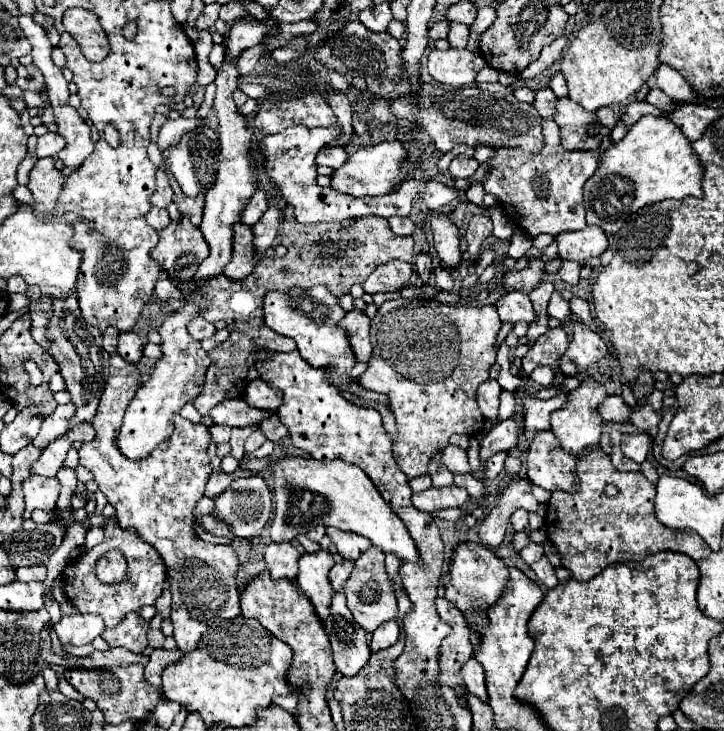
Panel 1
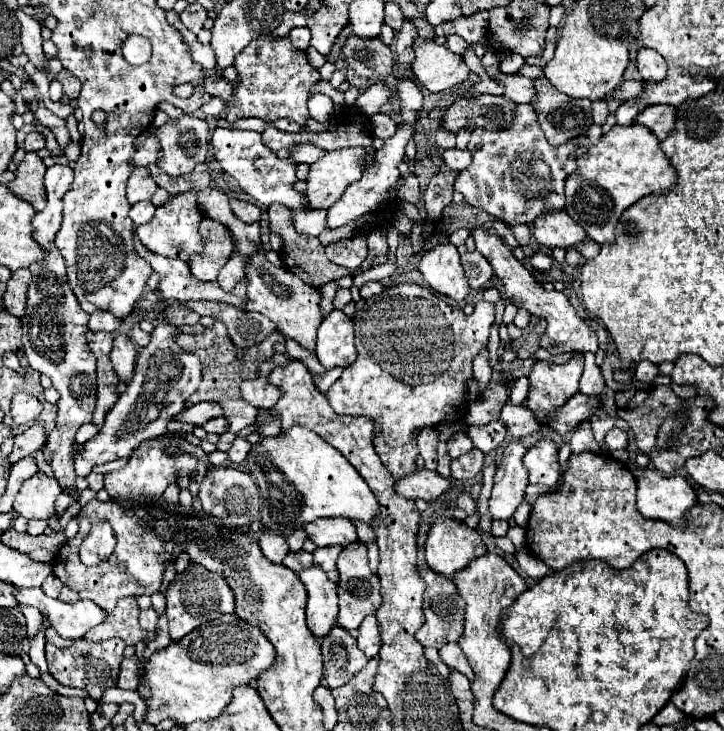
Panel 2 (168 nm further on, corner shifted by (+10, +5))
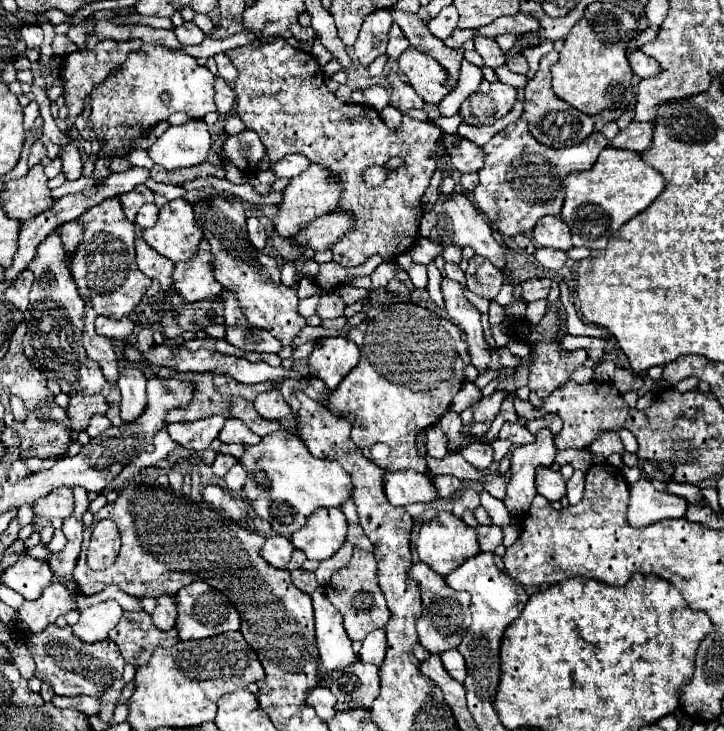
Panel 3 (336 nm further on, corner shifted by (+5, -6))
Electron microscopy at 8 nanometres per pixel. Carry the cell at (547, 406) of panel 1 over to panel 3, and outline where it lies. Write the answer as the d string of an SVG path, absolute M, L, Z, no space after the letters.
M503 423L499 435L499 439L509 439L513 445L527 445L531 443L535 437L521 425L521 423Z

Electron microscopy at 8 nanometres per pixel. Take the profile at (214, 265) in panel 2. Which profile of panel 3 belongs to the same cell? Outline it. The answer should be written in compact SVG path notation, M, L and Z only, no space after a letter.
M207 239L199 243L199 249L193 259L177 263L173 271L173 287L179 291L189 303L217 297L223 289L213 275L213 253Z

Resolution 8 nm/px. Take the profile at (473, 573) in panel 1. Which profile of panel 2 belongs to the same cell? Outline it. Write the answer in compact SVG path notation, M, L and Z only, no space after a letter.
M448 516L434 520L424 548L428 566L448 580L454 580L454 572L464 568L468 560L486 554L482 536L464 522Z

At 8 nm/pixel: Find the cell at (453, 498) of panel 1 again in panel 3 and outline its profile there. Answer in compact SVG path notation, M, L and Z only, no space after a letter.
M397 471L385 473L385 495L391 505L409 505L409 503L431 503L437 499L437 487L429 475L415 471Z

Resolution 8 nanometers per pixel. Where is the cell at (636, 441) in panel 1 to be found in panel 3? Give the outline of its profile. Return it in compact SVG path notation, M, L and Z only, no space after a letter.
M607 431L607 433L603 433L599 439L595 439L595 441L589 445L589 449L591 449L593 453L601 453L603 457L609 457L609 455L613 455L613 453L619 453L619 455L625 453L625 445L623 445L623 441L621 441L621 437L619 437L617 431Z

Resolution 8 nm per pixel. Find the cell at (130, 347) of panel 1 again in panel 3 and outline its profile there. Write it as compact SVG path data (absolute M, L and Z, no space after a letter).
M127 365L121 369L117 385L121 391L121 419L133 421L135 417L139 417L139 413L147 403L145 395L147 377L135 365Z

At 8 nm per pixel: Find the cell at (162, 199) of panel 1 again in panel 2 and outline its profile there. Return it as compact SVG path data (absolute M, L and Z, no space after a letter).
M134 168L134 172L128 178L128 202L136 204L140 200L150 200L150 196L156 192L154 178L150 176L148 168Z

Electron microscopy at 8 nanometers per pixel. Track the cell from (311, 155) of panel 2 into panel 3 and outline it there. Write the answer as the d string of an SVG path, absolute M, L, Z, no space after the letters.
M287 155L281 161L273 163L271 169L275 171L277 177L289 177L289 179L293 179L293 177L301 175L303 171L307 171L309 165L311 165L311 161L307 157L303 157L303 155Z

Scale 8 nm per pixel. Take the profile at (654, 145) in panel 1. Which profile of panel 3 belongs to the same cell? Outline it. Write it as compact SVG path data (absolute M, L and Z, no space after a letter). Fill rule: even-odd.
M605 147L591 169L567 175L561 219L571 227L575 247L605 249L609 237L623 223L645 211L663 189L665 177L647 165L637 151ZM577 225L579 229L575 229Z

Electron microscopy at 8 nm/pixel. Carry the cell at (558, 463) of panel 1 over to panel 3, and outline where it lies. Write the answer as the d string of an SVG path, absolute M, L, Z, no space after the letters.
M551 467L537 469L537 493L543 495L547 501L559 501L565 495L565 481L561 473L553 471Z

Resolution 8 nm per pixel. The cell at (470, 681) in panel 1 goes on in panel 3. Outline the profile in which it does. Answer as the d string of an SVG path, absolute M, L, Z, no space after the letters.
M457 649L443 651L443 653L441 653L441 661L443 661L447 673L449 673L455 681L459 681L459 683L465 681L465 675L467 675L465 659L463 659L463 655L461 655Z

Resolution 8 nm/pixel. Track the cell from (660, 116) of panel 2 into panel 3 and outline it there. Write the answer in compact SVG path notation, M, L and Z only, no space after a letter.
M631 121L629 127L617 133L615 139L609 141L611 147L631 149L631 151L647 151L653 141L653 123L635 123Z

